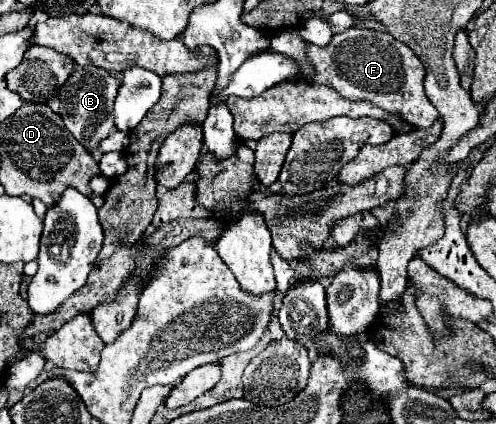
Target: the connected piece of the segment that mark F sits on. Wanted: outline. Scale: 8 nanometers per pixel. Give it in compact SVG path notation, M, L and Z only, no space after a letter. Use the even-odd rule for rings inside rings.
M351 26L341 34L333 34L331 44L325 48L307 44L307 56L317 68L313 78L305 78L307 82L331 86L347 100L367 100L387 112L399 112L417 128L429 128L439 118L437 110L425 96L423 64L391 34Z

